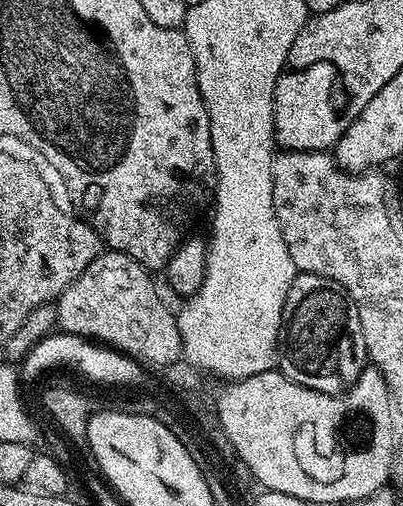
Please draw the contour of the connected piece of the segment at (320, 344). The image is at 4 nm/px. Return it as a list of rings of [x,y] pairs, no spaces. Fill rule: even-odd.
[[[295,273],[282,309],[277,369],[296,384],[321,394],[341,394],[358,381],[367,362],[360,316],[345,290],[319,274]]]

